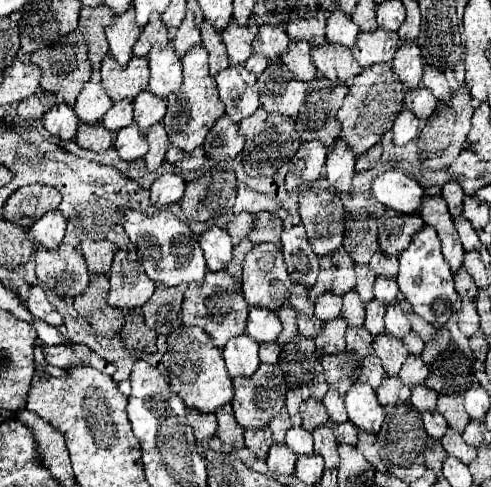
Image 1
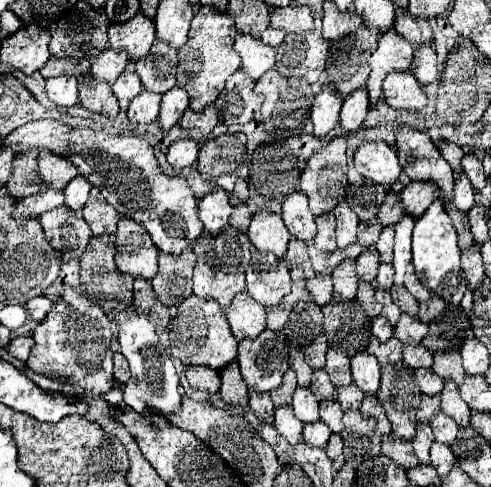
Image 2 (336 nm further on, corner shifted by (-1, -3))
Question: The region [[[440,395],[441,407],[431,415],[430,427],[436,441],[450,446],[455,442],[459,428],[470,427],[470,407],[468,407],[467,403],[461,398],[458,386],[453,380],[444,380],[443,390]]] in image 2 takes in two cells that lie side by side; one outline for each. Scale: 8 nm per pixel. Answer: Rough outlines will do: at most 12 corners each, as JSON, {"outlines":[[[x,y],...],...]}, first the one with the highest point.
{"outlines":[[[444,380],[441,407],[459,428],[470,427],[470,407],[453,380]],[[442,409],[431,415],[436,441],[447,446],[459,432],[455,420]]]}

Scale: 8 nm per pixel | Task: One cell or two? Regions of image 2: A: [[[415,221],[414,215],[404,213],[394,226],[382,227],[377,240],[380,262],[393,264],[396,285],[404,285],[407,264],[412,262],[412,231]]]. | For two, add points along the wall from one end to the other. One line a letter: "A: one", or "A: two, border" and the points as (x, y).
A: two, border (394, 226), (393, 244), (392, 262)

